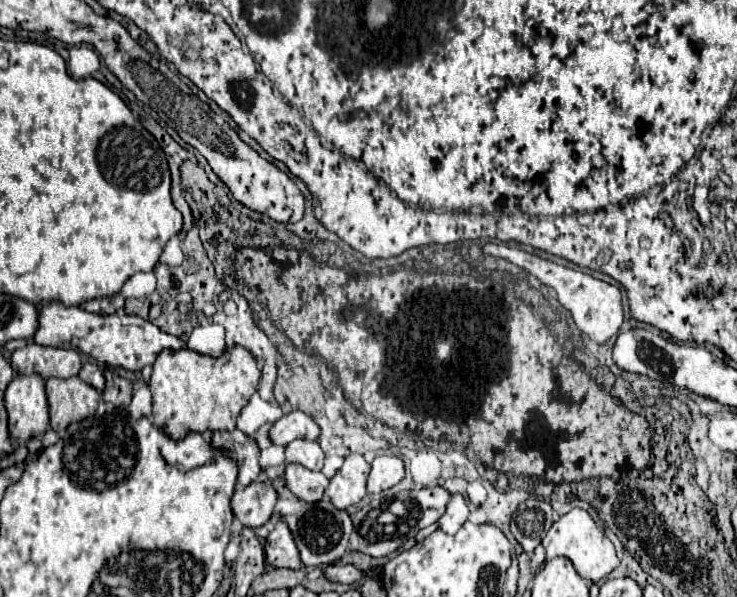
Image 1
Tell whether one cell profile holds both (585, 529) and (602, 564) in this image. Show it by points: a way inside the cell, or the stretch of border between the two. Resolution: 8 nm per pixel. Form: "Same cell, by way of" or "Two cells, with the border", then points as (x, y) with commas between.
Same cell, by way of (588, 547)

